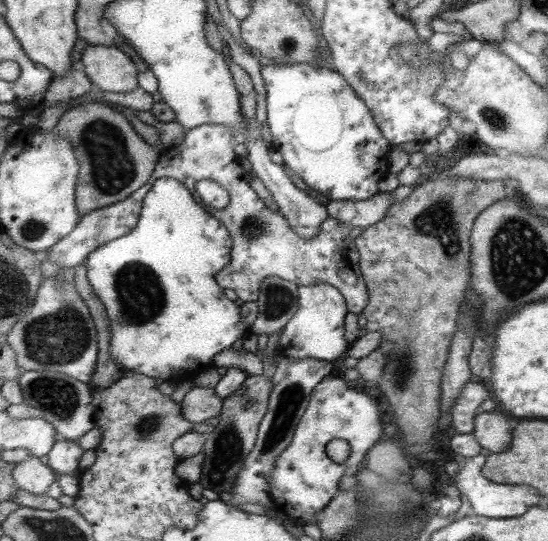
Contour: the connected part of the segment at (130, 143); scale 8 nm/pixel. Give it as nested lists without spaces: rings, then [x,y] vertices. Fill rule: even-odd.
[[[95,101],[76,105],[60,114],[53,131],[57,137],[70,141],[70,148],[78,162],[75,203],[81,217],[128,198],[152,180],[160,156],[159,150],[146,143],[130,121],[108,104]]]

